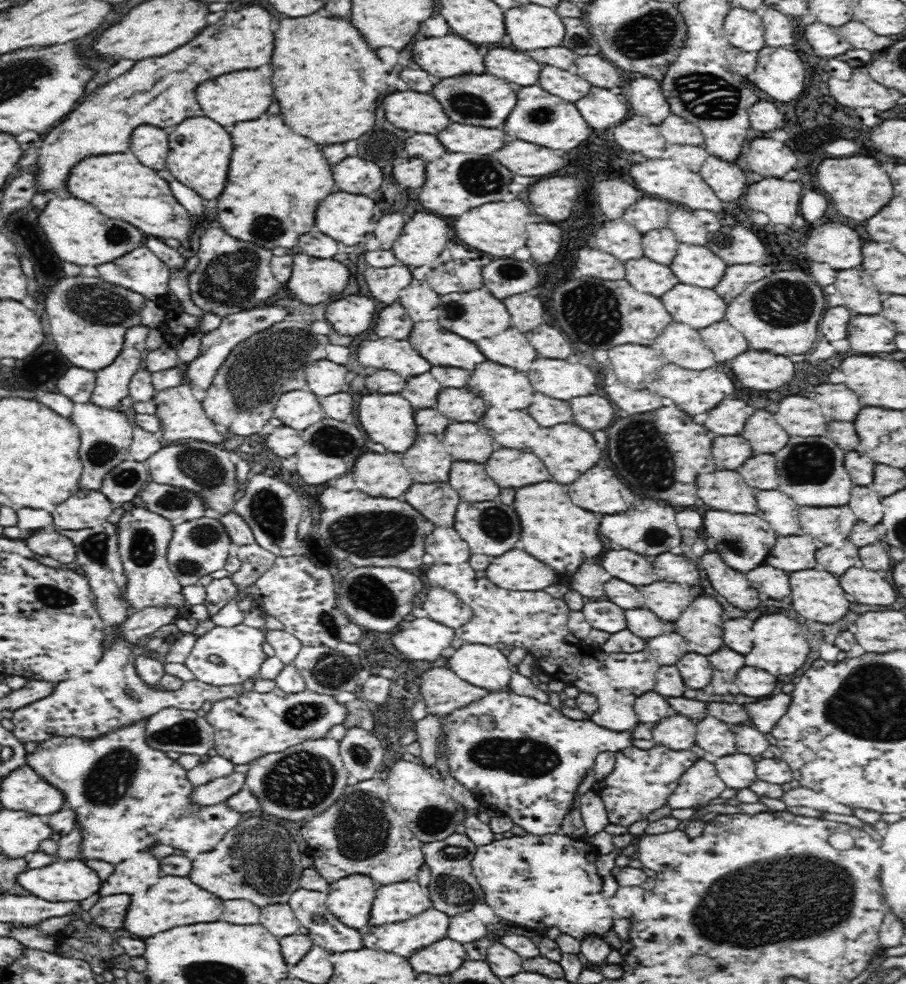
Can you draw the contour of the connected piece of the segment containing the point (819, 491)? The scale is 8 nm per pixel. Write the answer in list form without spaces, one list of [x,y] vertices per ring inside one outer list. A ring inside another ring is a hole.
[[[790,438],[784,448],[773,454],[778,473],[777,489],[793,498],[800,506],[824,507],[849,504],[853,487],[850,475],[844,468],[844,450],[835,442],[820,438]]]

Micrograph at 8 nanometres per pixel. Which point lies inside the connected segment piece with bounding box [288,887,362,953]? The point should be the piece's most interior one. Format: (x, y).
(310, 907)

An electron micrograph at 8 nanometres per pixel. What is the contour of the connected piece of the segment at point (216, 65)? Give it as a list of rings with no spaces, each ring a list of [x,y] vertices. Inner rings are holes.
[[[246,6],[240,12],[228,12],[216,26],[206,26],[192,42],[175,48],[166,56],[135,61],[127,72],[114,78],[108,86],[96,90],[80,106],[72,109],[46,134],[40,144],[40,164],[36,176],[42,180],[40,190],[64,192],[72,166],[92,154],[124,152],[130,146],[130,132],[140,124],[168,128],[186,118],[200,116],[194,88],[210,78],[234,70],[252,70],[270,64],[274,48],[272,16],[260,6]]]

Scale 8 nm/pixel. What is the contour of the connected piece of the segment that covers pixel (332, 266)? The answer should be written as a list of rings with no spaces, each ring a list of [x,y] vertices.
[[[294,254],[292,273],[287,280],[287,287],[296,294],[296,298],[304,304],[320,304],[330,300],[332,294],[338,294],[346,288],[348,284],[348,268],[344,264],[340,264],[338,260],[324,260],[324,258],[316,258],[309,254]]]

